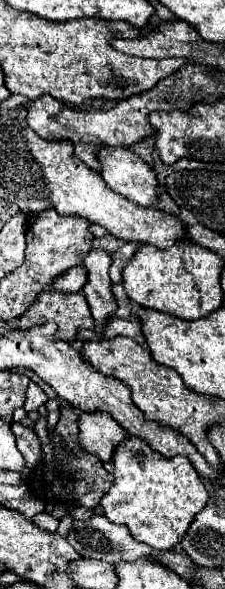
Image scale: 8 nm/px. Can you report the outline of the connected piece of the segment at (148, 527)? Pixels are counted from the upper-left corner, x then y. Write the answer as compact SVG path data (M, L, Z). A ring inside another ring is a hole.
M129 436L113 454L115 482L101 498L103 514L129 528L135 540L157 550L171 550L183 540L193 518L205 508L209 492L185 456L163 458L143 440Z

